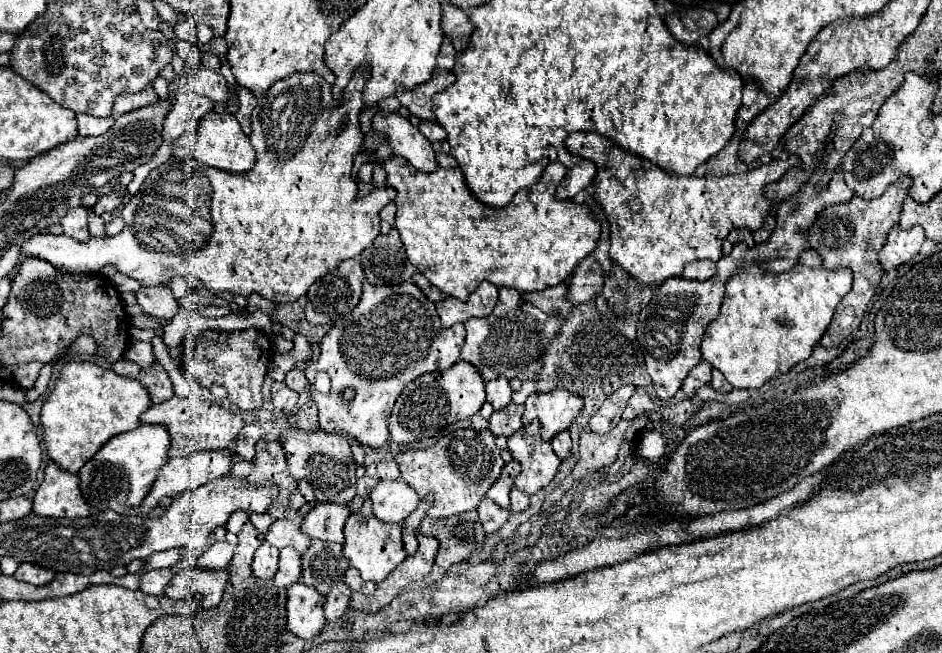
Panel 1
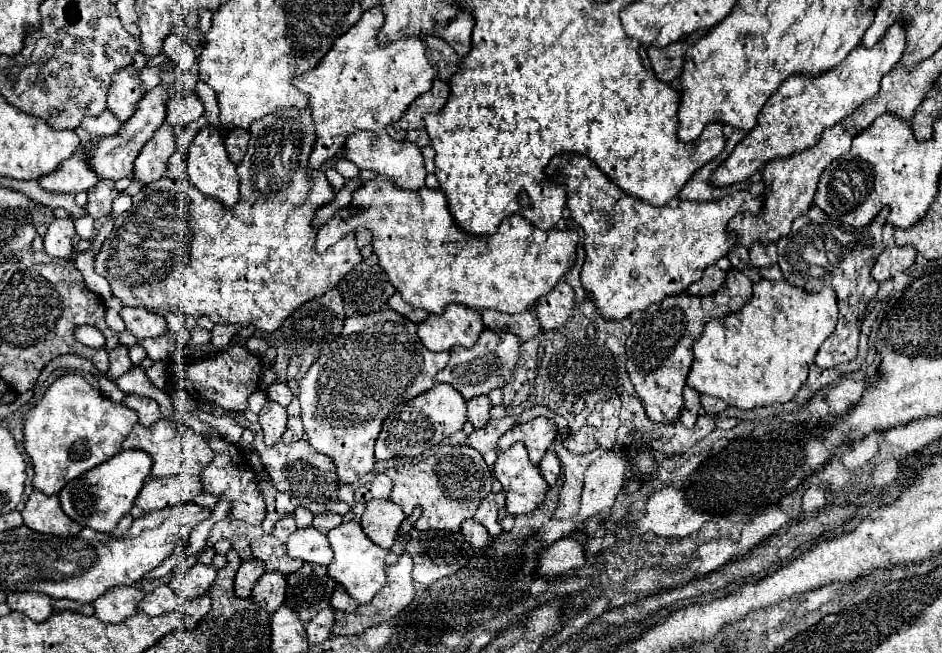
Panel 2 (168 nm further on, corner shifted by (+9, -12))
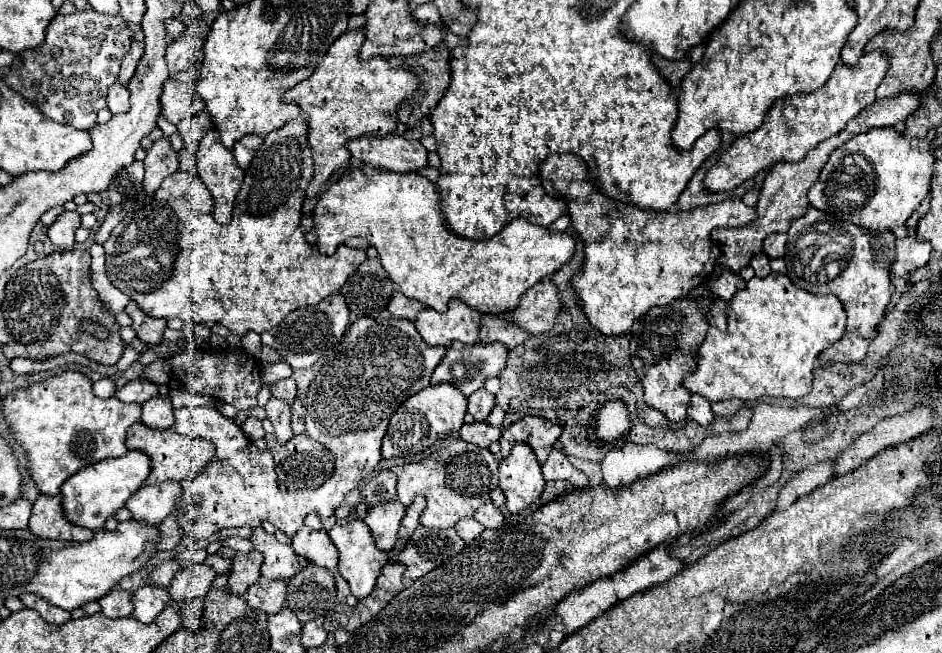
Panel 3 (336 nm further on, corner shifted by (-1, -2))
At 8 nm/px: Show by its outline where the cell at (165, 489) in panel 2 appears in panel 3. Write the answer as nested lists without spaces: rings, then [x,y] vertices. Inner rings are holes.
[[[166,480],[156,486],[142,486],[128,498],[124,506],[132,512],[136,522],[150,526],[160,524],[174,510],[174,504],[180,496],[180,486],[182,484],[174,480]]]

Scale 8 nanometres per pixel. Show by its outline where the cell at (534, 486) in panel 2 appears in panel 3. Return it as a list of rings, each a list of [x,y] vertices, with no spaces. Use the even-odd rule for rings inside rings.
[[[516,444],[500,464],[500,488],[506,496],[506,508],[516,514],[534,504],[542,490],[544,478],[536,456],[528,444]]]

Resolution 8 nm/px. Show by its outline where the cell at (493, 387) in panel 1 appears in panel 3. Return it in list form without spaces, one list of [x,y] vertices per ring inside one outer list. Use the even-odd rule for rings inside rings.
[[[484,388],[476,390],[472,396],[468,396],[468,412],[474,416],[476,422],[482,422],[490,410],[494,408],[494,396],[486,392]]]

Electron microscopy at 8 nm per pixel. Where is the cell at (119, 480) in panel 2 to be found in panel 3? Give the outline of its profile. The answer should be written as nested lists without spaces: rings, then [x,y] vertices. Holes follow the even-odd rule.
[[[130,450],[120,458],[108,458],[96,462],[94,466],[76,472],[76,476],[70,476],[60,488],[64,518],[76,526],[84,526],[90,530],[104,528],[106,518],[114,516],[124,506],[124,502],[144,484],[148,474],[150,474],[150,458],[138,450]]]

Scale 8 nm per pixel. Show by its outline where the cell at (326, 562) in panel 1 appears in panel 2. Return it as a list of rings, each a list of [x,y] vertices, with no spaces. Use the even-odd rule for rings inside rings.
[[[304,564],[290,574],[286,590],[286,604],[298,612],[304,624],[308,624],[322,608],[330,604],[336,582],[328,576],[326,566]]]

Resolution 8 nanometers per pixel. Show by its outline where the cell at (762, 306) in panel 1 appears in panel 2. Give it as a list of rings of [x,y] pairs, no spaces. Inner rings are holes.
[[[760,280],[754,284],[754,296],[738,312],[726,314],[724,318],[712,318],[704,334],[694,342],[694,362],[688,374],[686,384],[698,390],[700,394],[716,396],[730,406],[750,410],[756,406],[766,406],[774,402],[788,402],[800,386],[806,382],[808,366],[814,362],[814,356],[820,344],[834,332],[838,318],[838,302],[832,286],[824,286],[820,292],[806,292],[788,282],[770,282]]]

